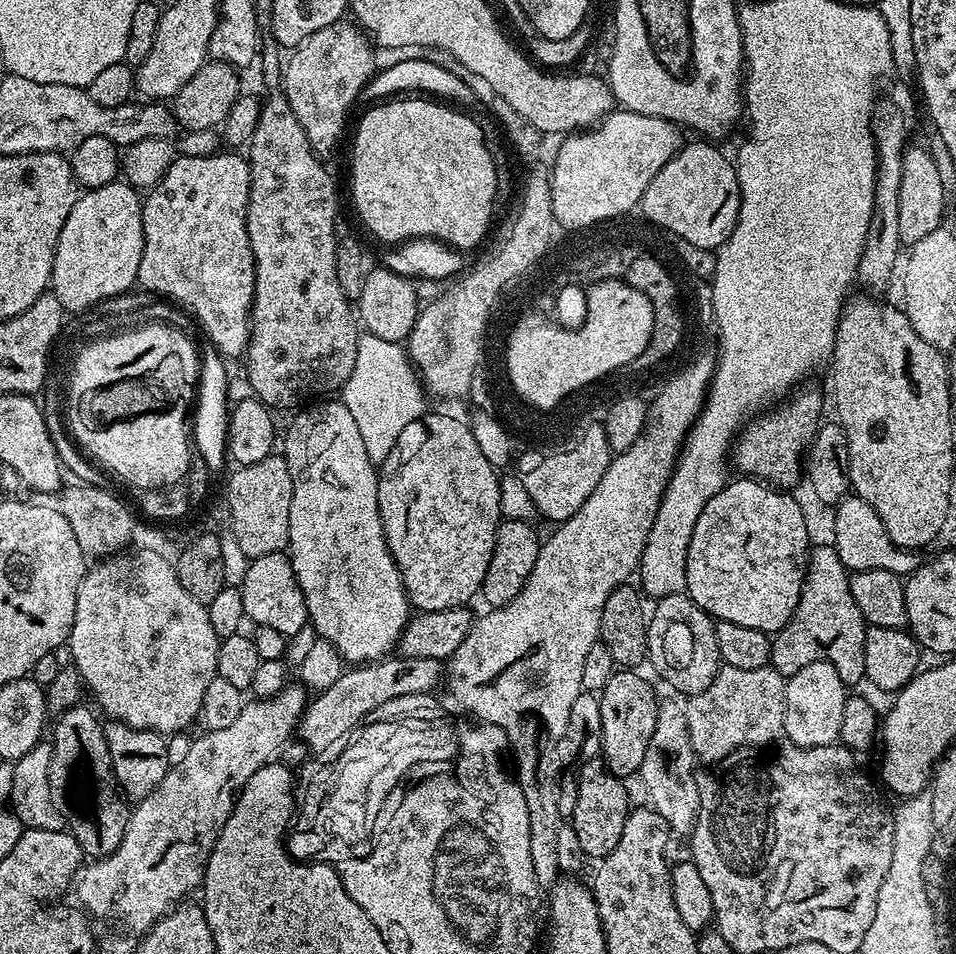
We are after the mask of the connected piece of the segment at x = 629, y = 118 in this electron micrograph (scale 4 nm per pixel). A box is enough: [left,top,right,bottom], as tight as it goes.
[550,110,686,229]

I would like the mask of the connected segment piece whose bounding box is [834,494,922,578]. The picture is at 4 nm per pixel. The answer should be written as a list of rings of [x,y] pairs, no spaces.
[[[849,494],[834,509],[834,547],[849,573],[890,570],[897,578],[906,578],[920,567],[921,557],[916,557],[919,555],[911,548],[900,548],[893,544],[890,534],[886,534],[886,526],[882,526],[882,518],[874,514],[872,507],[861,496]]]

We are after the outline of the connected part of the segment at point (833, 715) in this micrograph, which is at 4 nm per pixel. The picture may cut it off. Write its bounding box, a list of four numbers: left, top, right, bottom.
[783,662,848,748]

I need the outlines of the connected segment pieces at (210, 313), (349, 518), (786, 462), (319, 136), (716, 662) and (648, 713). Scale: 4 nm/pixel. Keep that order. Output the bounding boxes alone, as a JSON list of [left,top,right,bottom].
[[136,151,256,358],[282,398,410,666],[730,387,822,490],[282,22,377,156],[647,591,722,698],[598,670,661,778]]

